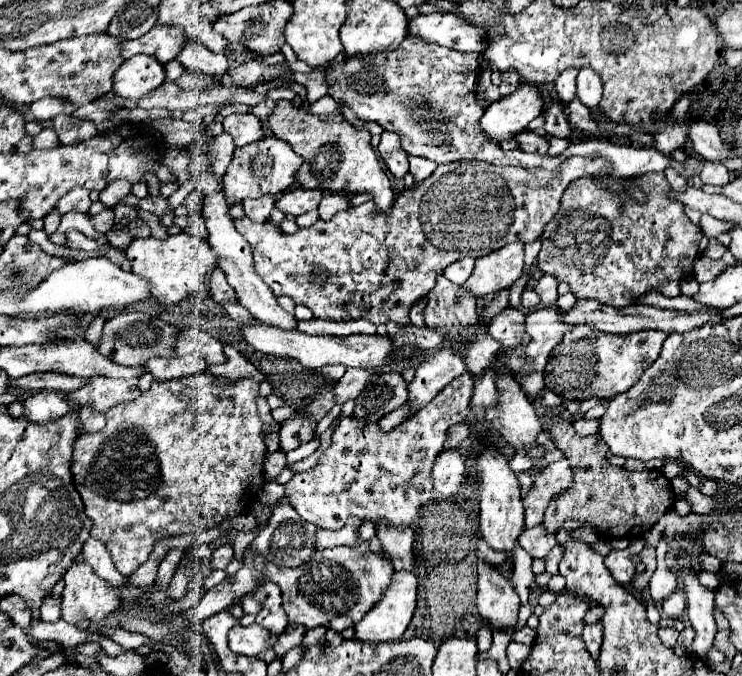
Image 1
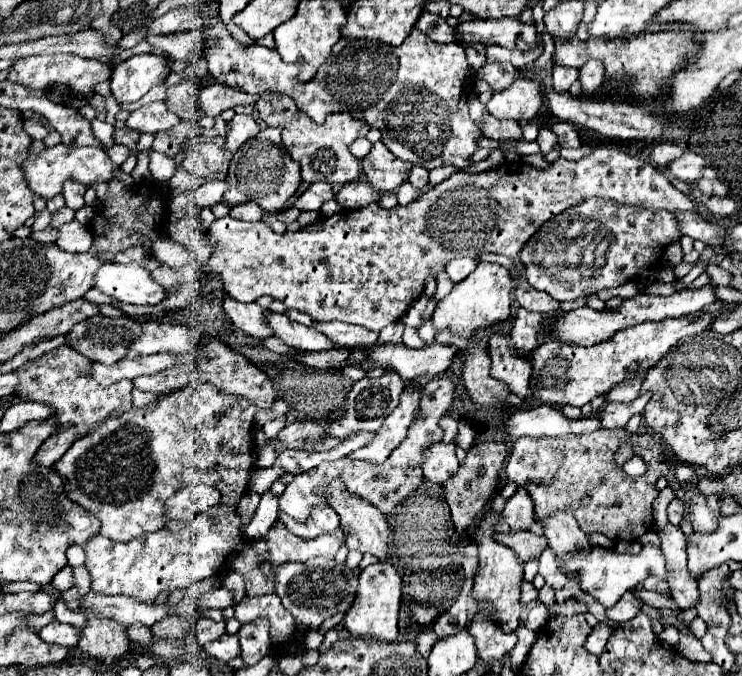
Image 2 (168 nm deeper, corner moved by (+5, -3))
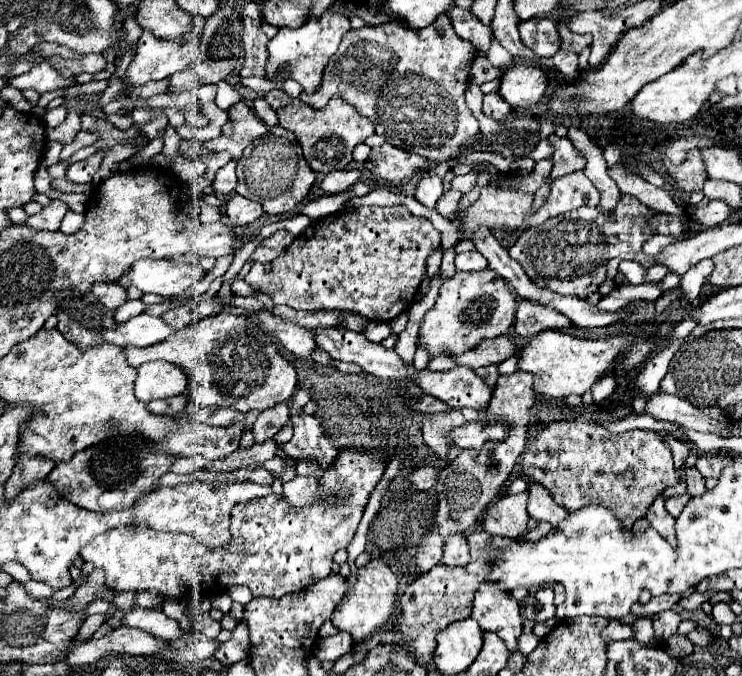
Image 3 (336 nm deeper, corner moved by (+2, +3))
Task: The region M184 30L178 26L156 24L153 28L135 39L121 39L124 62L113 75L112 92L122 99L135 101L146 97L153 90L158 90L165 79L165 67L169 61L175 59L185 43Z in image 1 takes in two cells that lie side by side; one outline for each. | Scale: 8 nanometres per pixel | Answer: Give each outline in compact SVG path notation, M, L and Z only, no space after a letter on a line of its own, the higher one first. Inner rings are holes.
M156 24L153 28L135 39L121 39L123 59L145 54L166 65L175 59L185 43L184 30L178 26Z
M140 54L124 60L113 75L112 92L122 99L135 101L158 90L166 79L165 67L157 59Z

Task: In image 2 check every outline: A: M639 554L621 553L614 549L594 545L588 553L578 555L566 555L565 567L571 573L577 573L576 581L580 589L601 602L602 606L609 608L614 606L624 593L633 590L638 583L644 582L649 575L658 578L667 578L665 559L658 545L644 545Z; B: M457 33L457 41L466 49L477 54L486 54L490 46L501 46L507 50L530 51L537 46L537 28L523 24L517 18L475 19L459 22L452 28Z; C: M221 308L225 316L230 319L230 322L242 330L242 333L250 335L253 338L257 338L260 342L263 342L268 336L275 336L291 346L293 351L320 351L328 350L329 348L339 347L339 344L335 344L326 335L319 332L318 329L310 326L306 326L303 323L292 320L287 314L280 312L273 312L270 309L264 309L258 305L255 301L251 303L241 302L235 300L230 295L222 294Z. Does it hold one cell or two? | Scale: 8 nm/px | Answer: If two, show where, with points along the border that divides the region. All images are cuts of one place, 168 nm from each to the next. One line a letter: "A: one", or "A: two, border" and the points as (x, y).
A: one
B: one
C: two, border (265, 310), (262, 316), (265, 324), (273, 334)

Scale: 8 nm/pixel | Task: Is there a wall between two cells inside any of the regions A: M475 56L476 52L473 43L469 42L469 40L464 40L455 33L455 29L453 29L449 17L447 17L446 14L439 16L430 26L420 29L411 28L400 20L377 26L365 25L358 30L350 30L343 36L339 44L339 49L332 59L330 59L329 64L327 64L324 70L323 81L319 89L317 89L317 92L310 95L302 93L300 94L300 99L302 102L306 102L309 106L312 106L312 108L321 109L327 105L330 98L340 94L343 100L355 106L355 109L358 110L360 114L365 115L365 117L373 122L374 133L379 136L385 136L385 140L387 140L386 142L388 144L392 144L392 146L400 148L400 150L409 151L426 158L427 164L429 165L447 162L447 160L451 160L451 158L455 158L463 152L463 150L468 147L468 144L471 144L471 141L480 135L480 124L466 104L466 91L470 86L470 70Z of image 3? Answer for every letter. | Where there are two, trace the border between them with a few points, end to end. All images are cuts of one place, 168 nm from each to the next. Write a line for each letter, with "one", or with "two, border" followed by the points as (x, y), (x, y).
A: one

